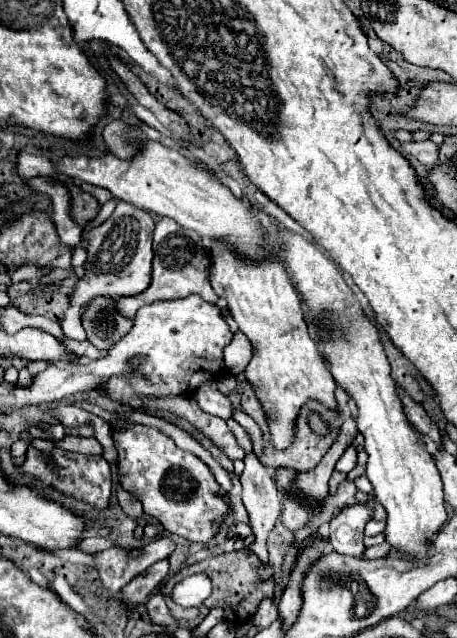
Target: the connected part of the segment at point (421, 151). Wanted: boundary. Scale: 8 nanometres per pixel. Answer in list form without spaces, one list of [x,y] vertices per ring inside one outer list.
[[[412,141],[412,143],[402,143],[402,151],[406,155],[414,155],[420,163],[428,165],[428,167],[436,167],[440,165],[440,159],[438,159],[438,145],[432,143],[432,141]]]

